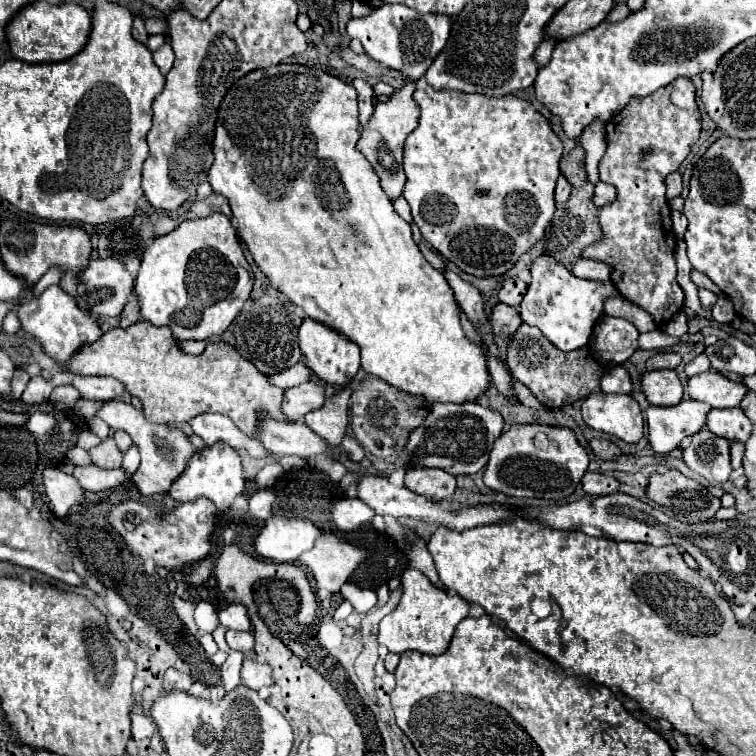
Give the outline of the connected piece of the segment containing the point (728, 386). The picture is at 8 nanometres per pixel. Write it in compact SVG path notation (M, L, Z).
M706 370L688 378L688 394L692 400L710 404L712 408L734 408L746 396L748 388L740 382L732 382L716 370Z

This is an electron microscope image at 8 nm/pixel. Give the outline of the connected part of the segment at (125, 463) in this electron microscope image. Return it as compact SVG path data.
M132 446L126 454L124 454L124 460L122 460L122 470L124 470L124 474L128 474L128 476L132 476L134 472L136 472L136 468L138 468L138 462L140 462L140 454L138 454L138 450L136 450L136 446Z

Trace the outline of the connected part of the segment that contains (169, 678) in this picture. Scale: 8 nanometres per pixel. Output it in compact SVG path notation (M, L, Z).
M170 668L164 674L164 684L166 684L166 690L188 692L190 686L192 686L192 678L190 678L190 674L184 674L184 672L178 672L178 670Z

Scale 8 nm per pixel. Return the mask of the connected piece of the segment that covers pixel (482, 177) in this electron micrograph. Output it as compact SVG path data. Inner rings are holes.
M420 86L414 92L414 100L422 114L418 128L404 144L406 186L402 196L410 204L416 226L426 242L460 270L480 278L508 272L518 258L544 236L552 220L562 142L556 138L546 118L534 110L530 102L516 96L486 98Z

